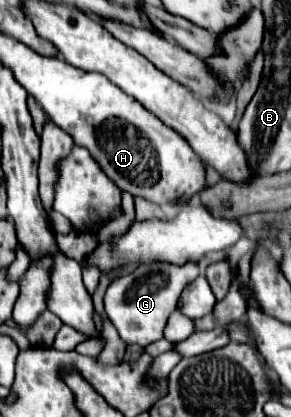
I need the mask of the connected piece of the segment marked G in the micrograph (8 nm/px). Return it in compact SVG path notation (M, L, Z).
M149 262L139 264L137 270L123 276L111 284L103 298L103 308L111 324L117 328L125 344L139 344L141 348L149 346L163 338L163 328L177 306L177 298L191 280L199 276L199 266L195 262L185 262L181 266L169 262Z

